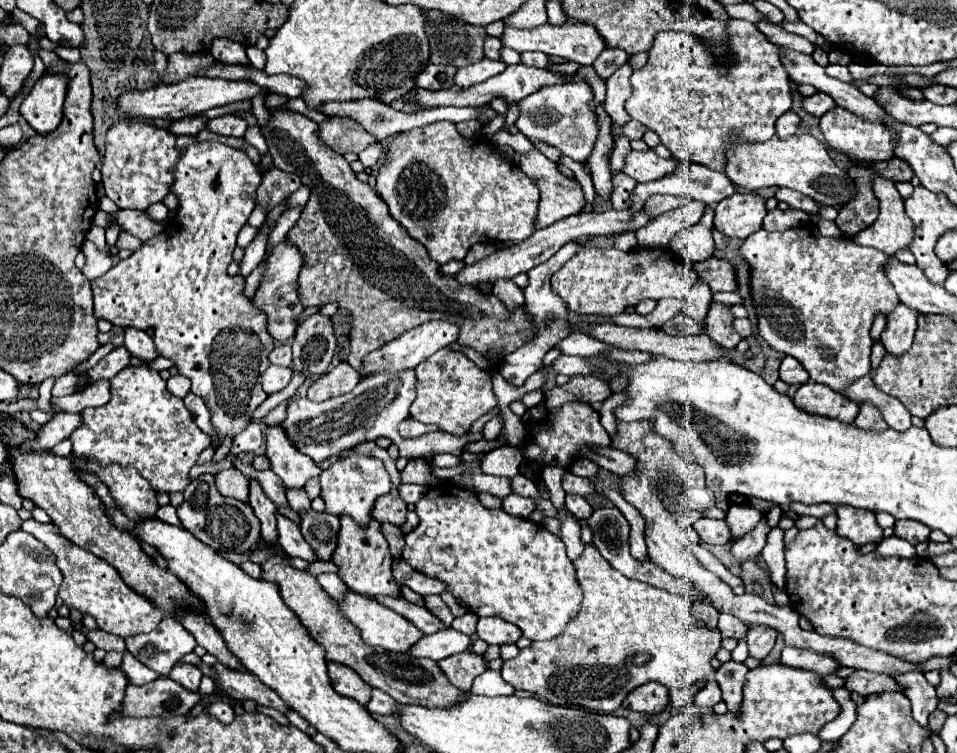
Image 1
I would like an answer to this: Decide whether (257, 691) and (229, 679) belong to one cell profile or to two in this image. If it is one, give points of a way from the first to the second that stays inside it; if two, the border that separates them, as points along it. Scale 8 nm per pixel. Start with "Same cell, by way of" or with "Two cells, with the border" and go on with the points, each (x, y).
Same cell, by way of (244, 685)

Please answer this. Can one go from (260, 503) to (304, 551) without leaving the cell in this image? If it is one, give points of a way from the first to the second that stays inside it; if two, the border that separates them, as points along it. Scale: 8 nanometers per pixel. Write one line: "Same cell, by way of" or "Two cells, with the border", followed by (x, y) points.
Two cells, with the border (277, 513), (277, 543)

